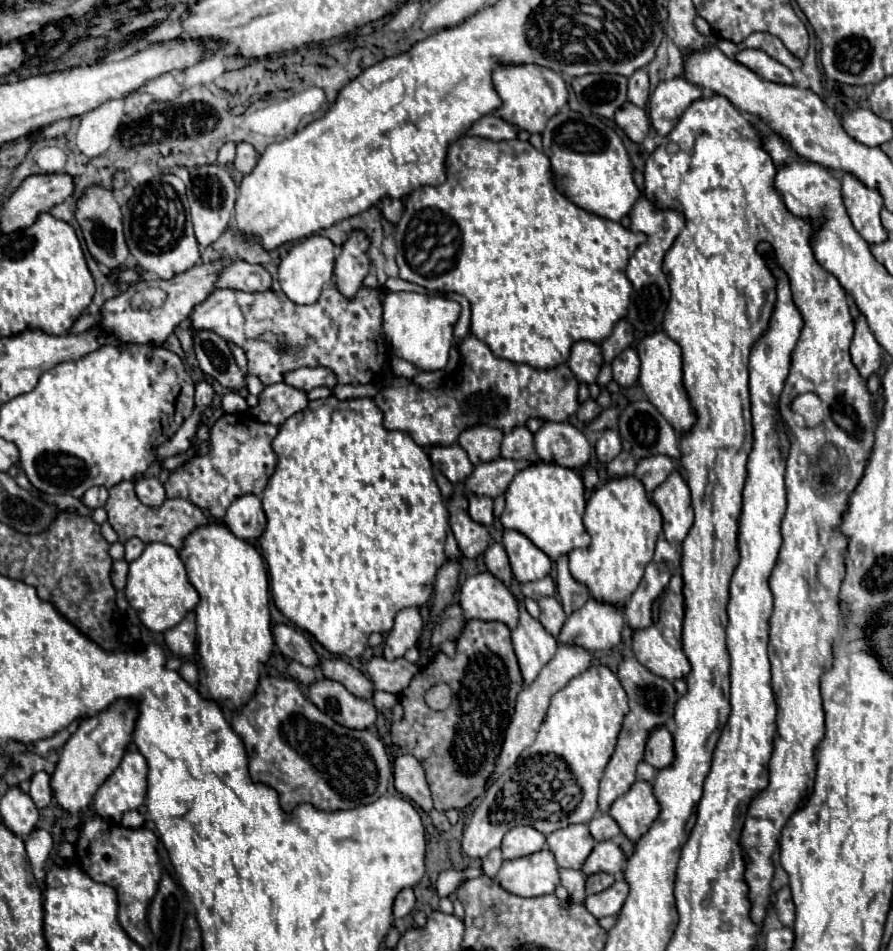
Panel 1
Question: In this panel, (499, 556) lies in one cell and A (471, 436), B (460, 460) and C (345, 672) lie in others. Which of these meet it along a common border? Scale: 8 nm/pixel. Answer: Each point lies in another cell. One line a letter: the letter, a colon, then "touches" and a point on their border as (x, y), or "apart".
A: apart
B: apart
C: apart

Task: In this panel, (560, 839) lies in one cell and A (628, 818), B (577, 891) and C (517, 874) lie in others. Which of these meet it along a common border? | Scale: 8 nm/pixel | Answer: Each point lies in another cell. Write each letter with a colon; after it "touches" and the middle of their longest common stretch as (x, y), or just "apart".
A: apart
B: touches (570, 869)
C: touches (554, 856)

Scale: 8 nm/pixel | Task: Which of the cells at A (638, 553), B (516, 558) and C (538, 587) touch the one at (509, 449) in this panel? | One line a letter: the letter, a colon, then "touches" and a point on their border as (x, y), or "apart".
A: apart
B: apart
C: apart

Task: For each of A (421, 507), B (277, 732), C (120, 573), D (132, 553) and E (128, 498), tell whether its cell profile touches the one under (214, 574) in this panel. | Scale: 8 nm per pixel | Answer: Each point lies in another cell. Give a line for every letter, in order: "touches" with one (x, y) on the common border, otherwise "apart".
A: touches (265, 567)
B: touches (249, 698)
C: apart
D: apart
E: touches (192, 530)

